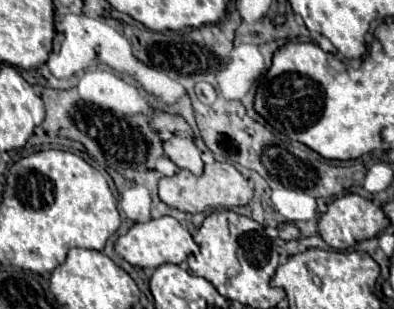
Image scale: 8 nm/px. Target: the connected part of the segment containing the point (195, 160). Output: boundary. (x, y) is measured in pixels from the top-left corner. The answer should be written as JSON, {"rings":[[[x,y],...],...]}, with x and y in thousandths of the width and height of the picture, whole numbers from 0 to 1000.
{"rings":[[[442,437],[431,456],[416,463],[416,489],[457,547],[477,547],[492,566],[513,566],[518,553],[518,528],[508,508],[513,489],[492,469],[492,456]]]}

